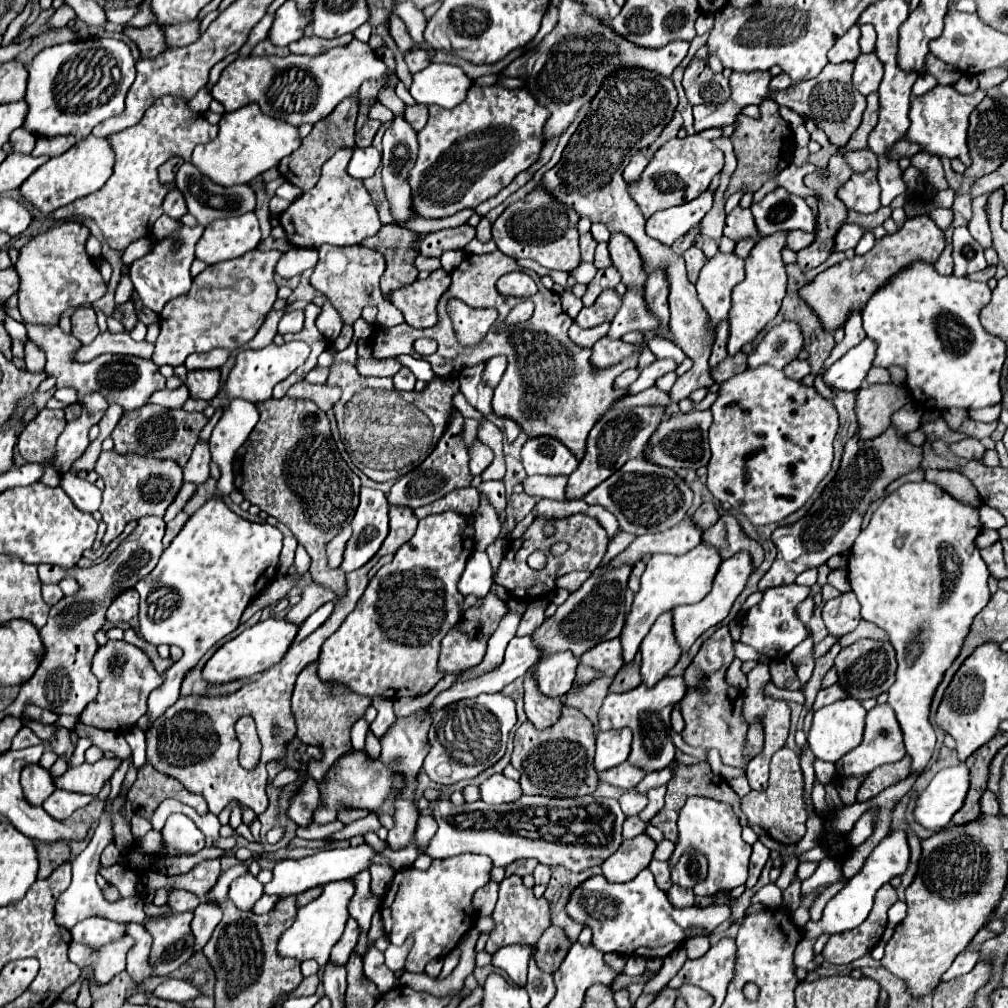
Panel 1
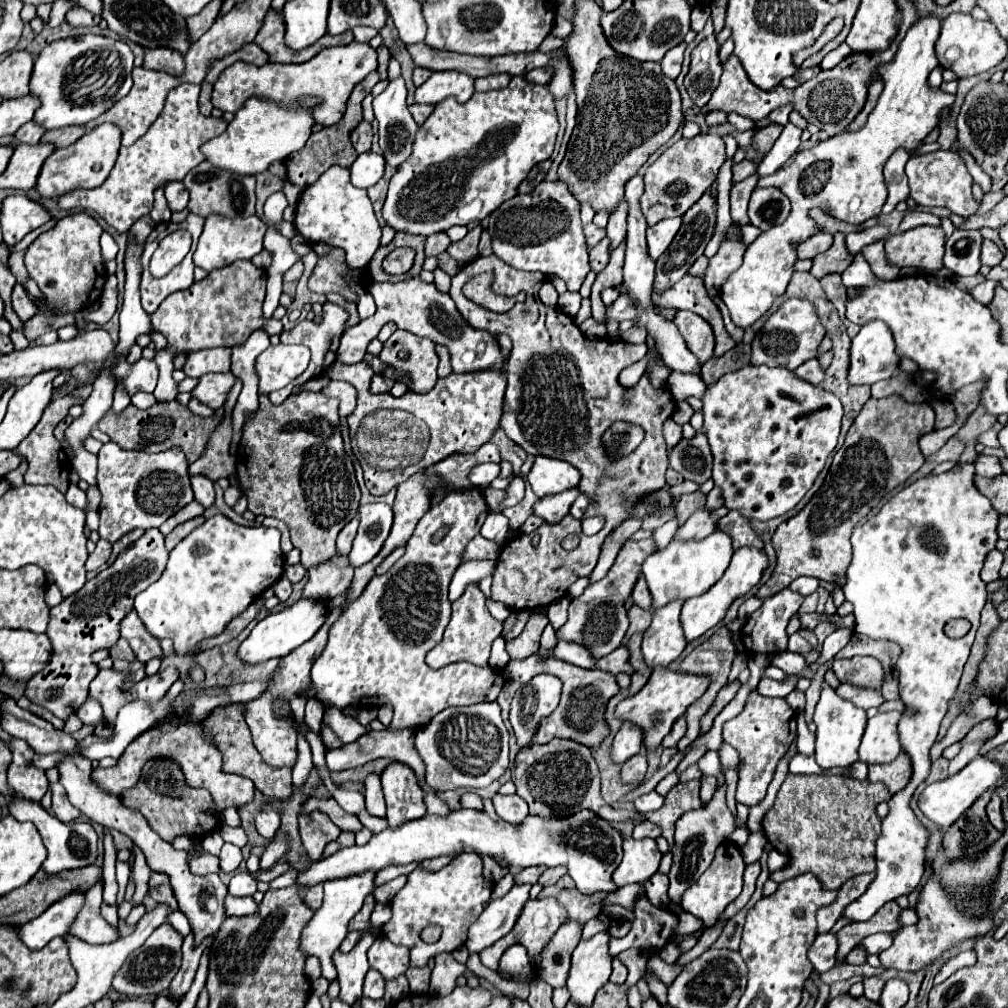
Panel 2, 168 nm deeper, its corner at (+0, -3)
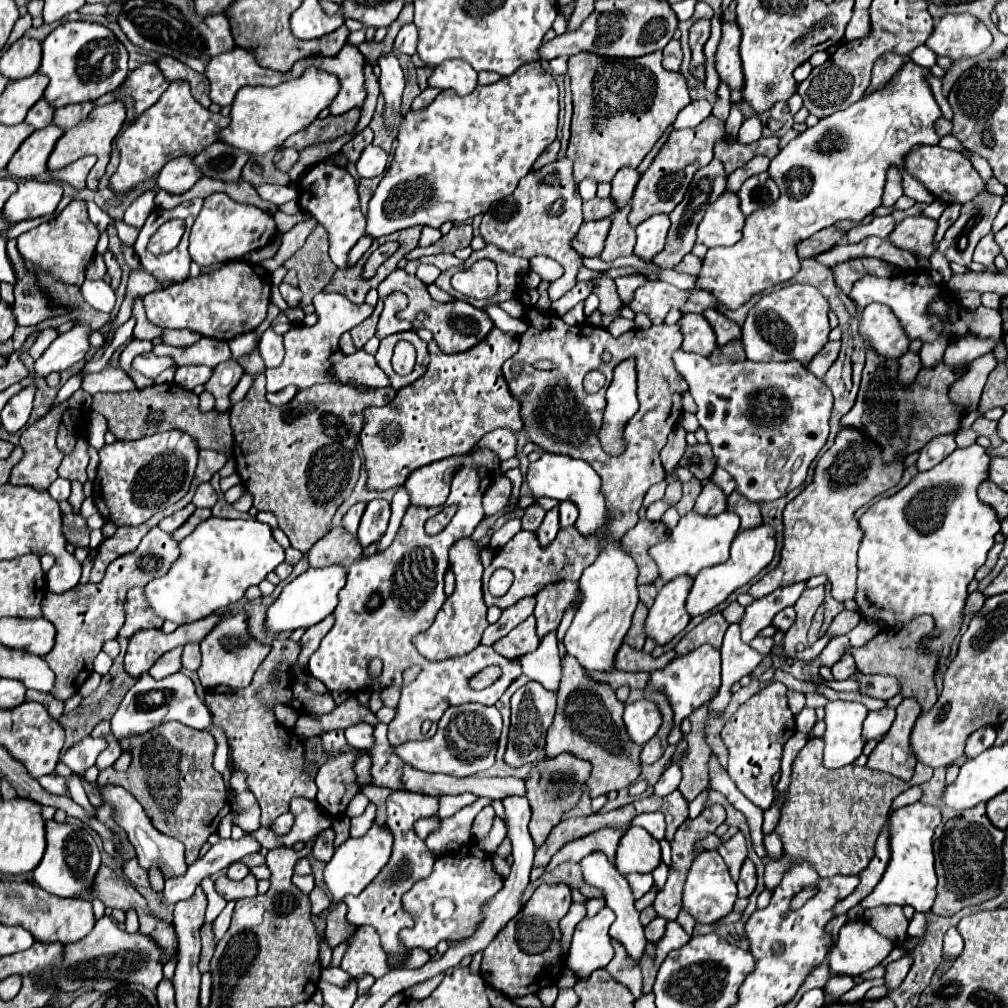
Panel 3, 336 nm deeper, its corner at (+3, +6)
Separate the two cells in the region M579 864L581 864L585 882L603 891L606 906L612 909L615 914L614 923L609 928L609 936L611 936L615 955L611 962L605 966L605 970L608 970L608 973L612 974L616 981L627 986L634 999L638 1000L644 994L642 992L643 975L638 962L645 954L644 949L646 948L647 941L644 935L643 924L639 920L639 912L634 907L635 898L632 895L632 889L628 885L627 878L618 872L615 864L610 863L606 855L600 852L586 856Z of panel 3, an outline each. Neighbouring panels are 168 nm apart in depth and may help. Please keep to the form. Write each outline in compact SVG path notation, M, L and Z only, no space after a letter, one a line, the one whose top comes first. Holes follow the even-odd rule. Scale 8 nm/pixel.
M600 852L586 856L579 864L581 864L585 882L603 891L606 906L614 911L615 919L614 923L610 925L609 936L611 936L611 939L617 940L622 944L628 958L635 965L638 965L640 958L643 958L645 954L644 949L646 948L647 941L644 935L643 924L639 920L639 912L634 907L635 898L632 895L632 889L628 885L627 878L618 872L615 864L607 860L606 855Z
M613 940L615 955L611 962L605 966L605 970L608 970L609 974L612 974L613 978L628 987L635 1000L638 1000L640 996L643 996L643 981L642 971L638 965L635 965L633 961L628 958L626 951L617 940Z

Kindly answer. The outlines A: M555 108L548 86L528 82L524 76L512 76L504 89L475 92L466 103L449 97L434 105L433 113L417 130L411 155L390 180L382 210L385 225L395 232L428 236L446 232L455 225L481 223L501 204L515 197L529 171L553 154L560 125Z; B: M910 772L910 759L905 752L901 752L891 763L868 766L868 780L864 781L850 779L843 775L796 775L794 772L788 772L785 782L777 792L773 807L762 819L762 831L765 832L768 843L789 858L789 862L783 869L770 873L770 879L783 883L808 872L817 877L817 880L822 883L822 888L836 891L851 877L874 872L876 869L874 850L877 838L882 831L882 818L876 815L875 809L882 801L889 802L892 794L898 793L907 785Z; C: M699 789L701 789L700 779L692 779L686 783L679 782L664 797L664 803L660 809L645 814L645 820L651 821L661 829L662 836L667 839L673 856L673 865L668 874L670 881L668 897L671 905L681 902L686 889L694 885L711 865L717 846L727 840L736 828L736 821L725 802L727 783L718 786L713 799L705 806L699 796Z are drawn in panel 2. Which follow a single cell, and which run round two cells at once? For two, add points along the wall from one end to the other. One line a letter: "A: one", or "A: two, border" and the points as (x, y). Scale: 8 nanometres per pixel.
A: one
B: two, border (867, 780), (871, 782), (879, 781), (891, 794)
C: two, border (702, 806), (685, 812), (675, 822), (674, 844), (672, 848)

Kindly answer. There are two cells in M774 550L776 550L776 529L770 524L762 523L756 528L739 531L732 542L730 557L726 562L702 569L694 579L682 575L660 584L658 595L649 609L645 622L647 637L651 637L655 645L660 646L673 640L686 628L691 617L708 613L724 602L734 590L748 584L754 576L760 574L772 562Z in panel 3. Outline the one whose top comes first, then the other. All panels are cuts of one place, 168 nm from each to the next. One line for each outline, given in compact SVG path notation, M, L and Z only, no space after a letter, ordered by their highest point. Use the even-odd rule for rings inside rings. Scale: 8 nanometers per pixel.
M762 523L756 528L739 531L732 542L728 560L722 564L702 569L693 579L692 589L686 601L688 614L691 617L706 614L724 602L734 590L748 584L754 576L760 574L772 562L775 555L774 550L776 550L776 529L772 525Z
M685 575L660 584L645 622L647 637L651 637L655 645L662 646L670 642L690 622L686 601L692 585L693 579Z

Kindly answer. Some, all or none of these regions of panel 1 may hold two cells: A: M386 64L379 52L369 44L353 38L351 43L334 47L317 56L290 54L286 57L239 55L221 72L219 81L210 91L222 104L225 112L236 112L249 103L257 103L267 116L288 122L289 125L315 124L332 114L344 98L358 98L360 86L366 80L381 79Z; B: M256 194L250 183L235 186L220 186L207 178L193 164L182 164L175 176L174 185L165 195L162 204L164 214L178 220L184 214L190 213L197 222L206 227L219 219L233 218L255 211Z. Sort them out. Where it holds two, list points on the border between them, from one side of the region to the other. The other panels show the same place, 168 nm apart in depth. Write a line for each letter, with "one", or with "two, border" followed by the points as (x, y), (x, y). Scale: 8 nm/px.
A: one
B: two, border (173, 186), (184, 197), (188, 212)

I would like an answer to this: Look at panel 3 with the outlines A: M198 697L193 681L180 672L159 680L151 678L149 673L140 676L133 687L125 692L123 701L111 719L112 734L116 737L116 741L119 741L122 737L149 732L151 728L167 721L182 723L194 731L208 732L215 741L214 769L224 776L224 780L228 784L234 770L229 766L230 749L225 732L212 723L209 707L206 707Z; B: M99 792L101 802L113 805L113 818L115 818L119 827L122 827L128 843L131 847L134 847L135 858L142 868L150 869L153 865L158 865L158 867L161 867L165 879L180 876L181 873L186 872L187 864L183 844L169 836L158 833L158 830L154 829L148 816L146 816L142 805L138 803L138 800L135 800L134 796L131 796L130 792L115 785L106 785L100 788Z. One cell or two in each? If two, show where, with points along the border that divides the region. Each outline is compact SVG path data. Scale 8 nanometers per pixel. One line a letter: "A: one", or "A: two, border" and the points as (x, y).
A: one
B: one

